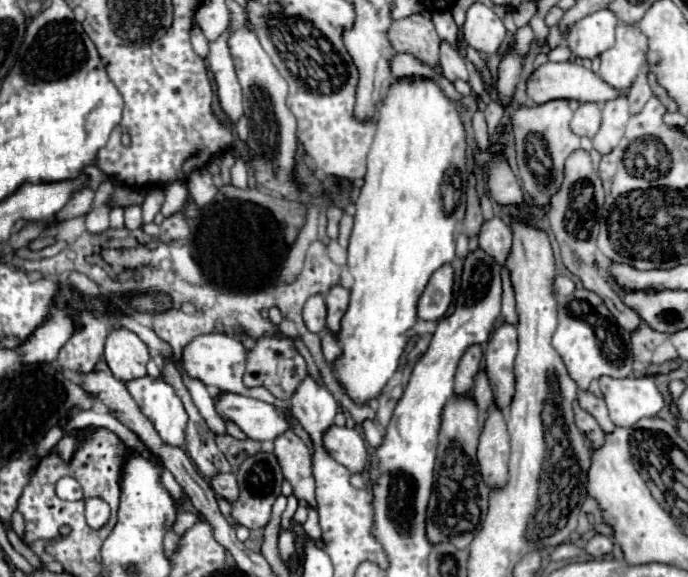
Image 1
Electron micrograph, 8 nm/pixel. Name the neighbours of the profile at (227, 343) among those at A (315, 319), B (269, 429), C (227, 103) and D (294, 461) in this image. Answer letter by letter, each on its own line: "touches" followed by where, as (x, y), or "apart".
A: apart
B: touches (262, 401)
C: apart
D: touches (303, 442)

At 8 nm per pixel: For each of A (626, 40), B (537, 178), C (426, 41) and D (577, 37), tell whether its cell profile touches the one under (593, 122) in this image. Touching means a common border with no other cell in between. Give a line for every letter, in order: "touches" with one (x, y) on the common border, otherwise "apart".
A: apart
B: touches (570, 128)
C: apart
D: apart

